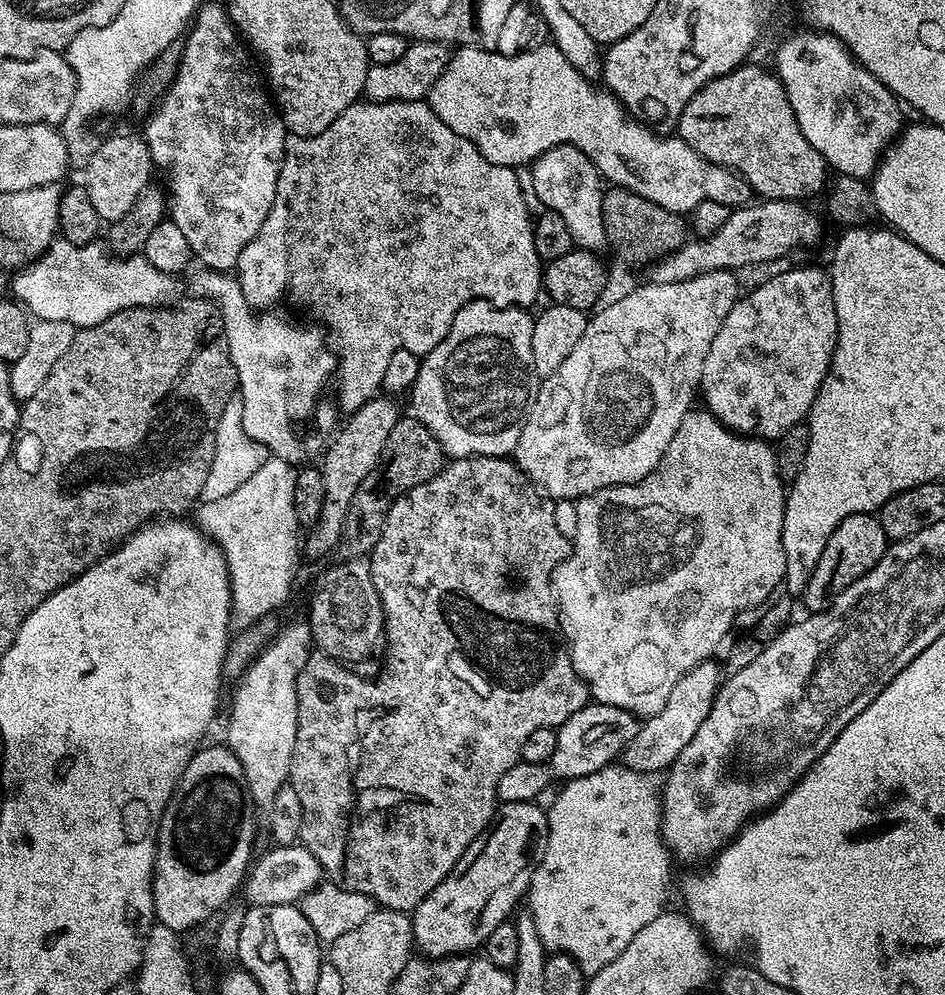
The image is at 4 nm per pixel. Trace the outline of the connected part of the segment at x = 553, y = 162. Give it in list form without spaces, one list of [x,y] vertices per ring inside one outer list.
[[[563,144],[539,156],[531,165],[530,171],[532,188],[536,191],[537,198],[544,203],[543,207],[547,211],[562,214],[562,222],[566,222],[566,227],[570,230],[573,245],[588,252],[603,253],[608,248],[602,214],[606,184],[588,155],[572,144]]]

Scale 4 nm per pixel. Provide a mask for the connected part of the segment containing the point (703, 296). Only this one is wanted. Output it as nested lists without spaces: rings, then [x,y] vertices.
[[[721,270],[718,272],[707,272],[694,278],[686,278],[686,282],[670,282],[669,284],[654,284],[645,282],[641,288],[628,292],[625,296],[617,298],[613,304],[605,303],[589,319],[582,338],[578,338],[578,346],[566,354],[566,362],[558,366],[558,370],[552,376],[543,377],[544,384],[535,389],[530,401],[528,415],[524,417],[522,434],[516,443],[514,459],[517,468],[528,475],[528,479],[553,501],[569,500],[575,502],[582,496],[589,496],[603,488],[613,488],[619,484],[636,484],[644,480],[660,464],[660,459],[666,454],[666,446],[670,446],[670,438],[682,426],[682,418],[693,407],[692,399],[697,399],[700,379],[702,378],[702,366],[706,362],[706,354],[710,354],[710,342],[714,342],[714,334],[722,326],[726,314],[736,305],[742,295],[740,284],[736,281],[737,273],[732,270]]]

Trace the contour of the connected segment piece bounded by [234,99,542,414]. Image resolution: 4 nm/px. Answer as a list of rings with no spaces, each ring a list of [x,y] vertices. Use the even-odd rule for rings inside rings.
[[[423,99],[416,101],[382,101],[380,103],[357,102],[352,104],[322,134],[317,136],[289,135],[284,141],[284,161],[278,174],[278,190],[274,194],[274,206],[262,222],[262,230],[238,254],[234,275],[240,281],[242,294],[251,308],[268,310],[283,292],[289,292],[300,304],[305,304],[318,319],[330,341],[336,358],[334,384],[340,408],[344,414],[358,410],[381,391],[383,375],[389,359],[396,350],[412,351],[419,358],[427,356],[446,334],[462,310],[472,300],[491,300],[493,304],[509,308],[531,309],[532,303],[542,296],[542,261],[534,250],[533,217],[528,217],[528,204],[520,189],[517,169],[486,162],[472,142],[454,134],[438,114]]]

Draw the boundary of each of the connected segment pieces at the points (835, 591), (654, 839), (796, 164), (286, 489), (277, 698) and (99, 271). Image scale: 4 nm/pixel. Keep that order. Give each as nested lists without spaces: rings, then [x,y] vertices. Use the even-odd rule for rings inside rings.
[[[863,512],[862,514],[850,514],[830,534],[826,547],[822,549],[822,558],[814,566],[814,574],[810,574],[810,582],[802,593],[802,601],[808,607],[809,613],[822,612],[830,607],[833,602],[858,578],[862,578],[882,558],[882,554],[888,549],[889,539],[882,530],[879,519],[875,515]]]
[[[613,762],[602,770],[594,770],[594,774],[586,774],[582,778],[574,778],[567,781],[554,798],[554,804],[547,810],[548,815],[548,841],[545,853],[542,854],[537,868],[533,872],[526,893],[526,905],[528,904],[534,926],[538,930],[538,938],[542,938],[542,946],[549,953],[564,953],[574,960],[584,972],[585,977],[592,977],[595,972],[602,970],[602,966],[610,966],[630,942],[634,942],[634,934],[642,930],[642,926],[650,926],[654,918],[658,918],[666,910],[664,904],[668,900],[668,860],[670,853],[664,845],[664,838],[660,835],[660,814],[662,811],[662,792],[658,787],[655,775],[647,772],[635,772],[624,767],[623,763]]]
[[[745,62],[732,72],[727,72],[724,76],[719,76],[711,80],[706,86],[702,86],[702,90],[698,90],[694,94],[694,98],[690,98],[690,102],[680,112],[678,121],[678,135],[680,139],[685,140],[698,154],[702,154],[702,158],[706,158],[715,164],[721,164],[722,167],[730,169],[731,172],[736,172],[744,180],[748,181],[749,188],[757,197],[766,200],[798,200],[801,202],[807,201],[807,196],[812,196],[815,192],[823,193],[826,185],[830,180],[830,169],[826,161],[822,158],[822,154],[818,154],[818,150],[814,150],[814,146],[810,146],[810,142],[806,140],[802,134],[802,130],[798,126],[798,122],[794,118],[794,110],[790,106],[790,98],[786,94],[786,90],[782,86],[782,82],[771,71],[768,72],[764,68],[759,68],[753,62]]]
[[[269,456],[264,460],[262,466],[254,470],[252,477],[246,478],[238,489],[234,490],[231,494],[226,494],[223,498],[216,498],[208,501],[203,501],[196,510],[198,518],[196,518],[197,527],[200,529],[208,539],[213,543],[218,544],[224,553],[224,558],[228,566],[228,577],[231,582],[231,618],[229,623],[235,631],[244,631],[250,625],[256,624],[257,621],[265,619],[272,614],[272,610],[276,609],[278,604],[284,603],[289,594],[290,586],[294,578],[293,568],[298,564],[298,530],[300,530],[300,523],[295,513],[295,486],[297,482],[298,470],[295,465],[286,463],[284,459],[278,459]]]
[[[300,620],[281,623],[277,627],[272,639],[239,677],[237,684],[240,685],[232,696],[232,709],[228,712],[226,746],[236,755],[238,762],[242,762],[248,793],[260,810],[267,810],[279,788],[288,784],[298,722],[296,683],[314,648],[311,627]]]
[[[57,238],[42,255],[17,272],[20,273],[12,284],[12,292],[17,297],[13,297],[36,320],[70,322],[78,330],[106,322],[106,318],[127,308],[171,306],[185,295],[179,275],[156,270],[142,254],[113,258],[100,242],[79,248],[66,239]]]

